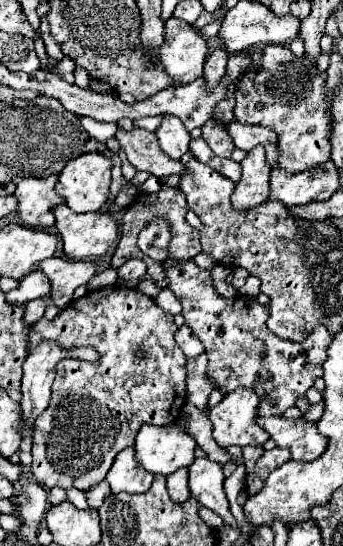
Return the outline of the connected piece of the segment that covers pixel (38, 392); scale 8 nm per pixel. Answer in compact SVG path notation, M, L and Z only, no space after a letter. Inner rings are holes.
M41 342L29 356L27 360L23 362L23 384L21 384L21 424L19 424L19 432L21 436L25 436L27 432L31 432L35 428L35 420L39 418L39 414L43 414L43 410L47 408L49 404L49 398L51 398L51 382L55 378L55 364L57 360L65 358L65 356L75 356L75 358L81 358L81 360L87 360L91 364L95 364L99 360L99 354L93 350L93 348L79 348L79 350L61 350L57 344L51 344L51 342Z

